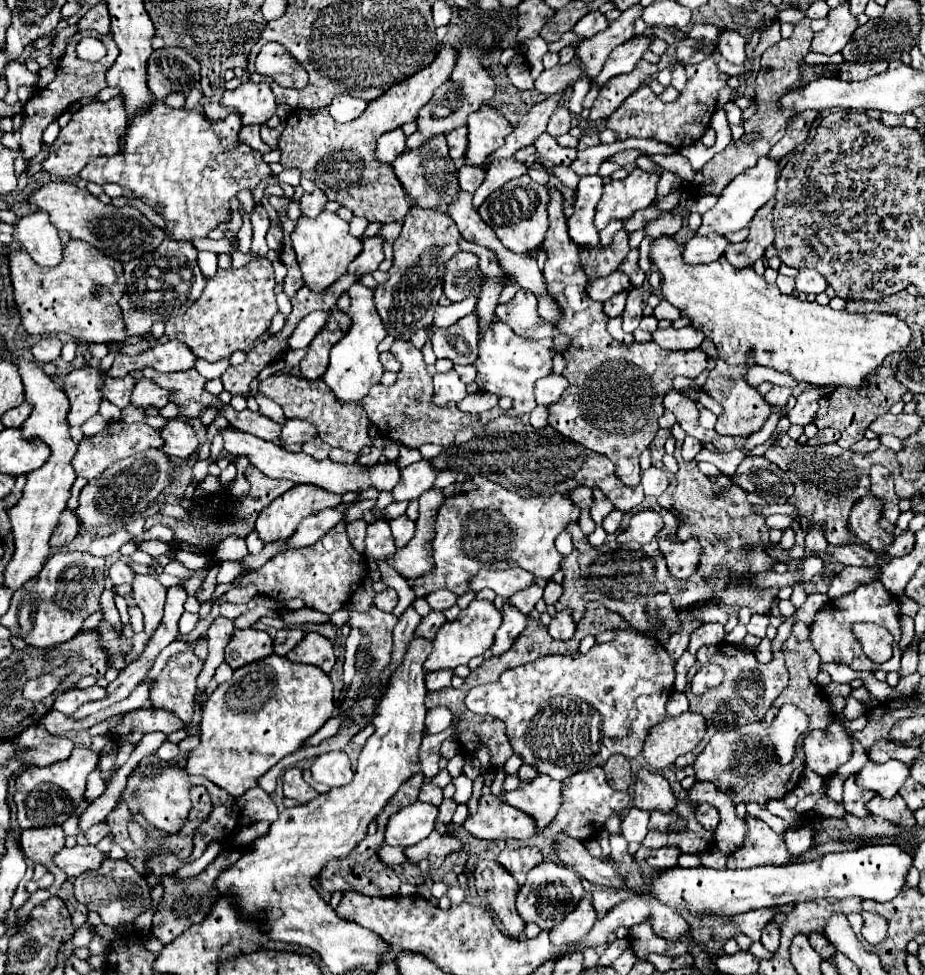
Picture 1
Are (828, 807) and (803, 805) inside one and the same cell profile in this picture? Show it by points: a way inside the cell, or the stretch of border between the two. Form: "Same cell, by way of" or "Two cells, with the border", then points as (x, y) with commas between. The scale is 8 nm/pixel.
Two cells, with the border (811, 814), (813, 806), (815, 806), (815, 804), (818, 801), (822, 800), (826, 796)

